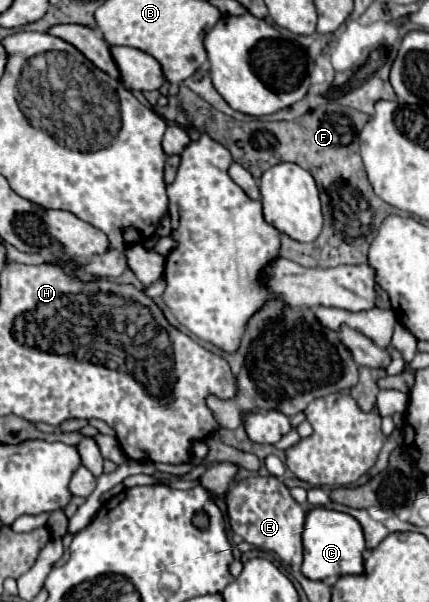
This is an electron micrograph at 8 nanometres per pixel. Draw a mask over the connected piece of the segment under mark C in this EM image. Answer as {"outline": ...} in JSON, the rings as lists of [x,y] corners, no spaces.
{"outline":[[[311,508],[305,516],[303,530],[303,566],[301,572],[309,580],[325,580],[329,576],[361,574],[363,572],[365,538],[359,522],[343,512],[327,508]]]}

